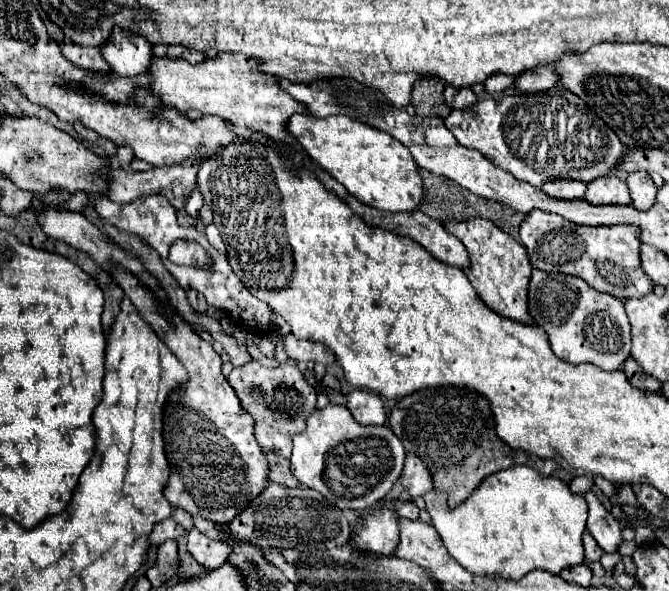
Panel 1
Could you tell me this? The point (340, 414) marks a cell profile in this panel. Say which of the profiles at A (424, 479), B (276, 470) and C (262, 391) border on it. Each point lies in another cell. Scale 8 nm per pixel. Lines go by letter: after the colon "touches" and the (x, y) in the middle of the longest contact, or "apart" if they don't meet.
A: touches (402, 466)
B: touches (292, 472)
C: touches (300, 432)

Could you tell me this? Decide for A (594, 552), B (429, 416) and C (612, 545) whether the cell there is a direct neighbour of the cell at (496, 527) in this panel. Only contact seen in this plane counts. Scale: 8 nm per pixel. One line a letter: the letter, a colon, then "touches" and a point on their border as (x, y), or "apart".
A: touches (583, 545)
B: touches (487, 476)
C: touches (588, 511)

